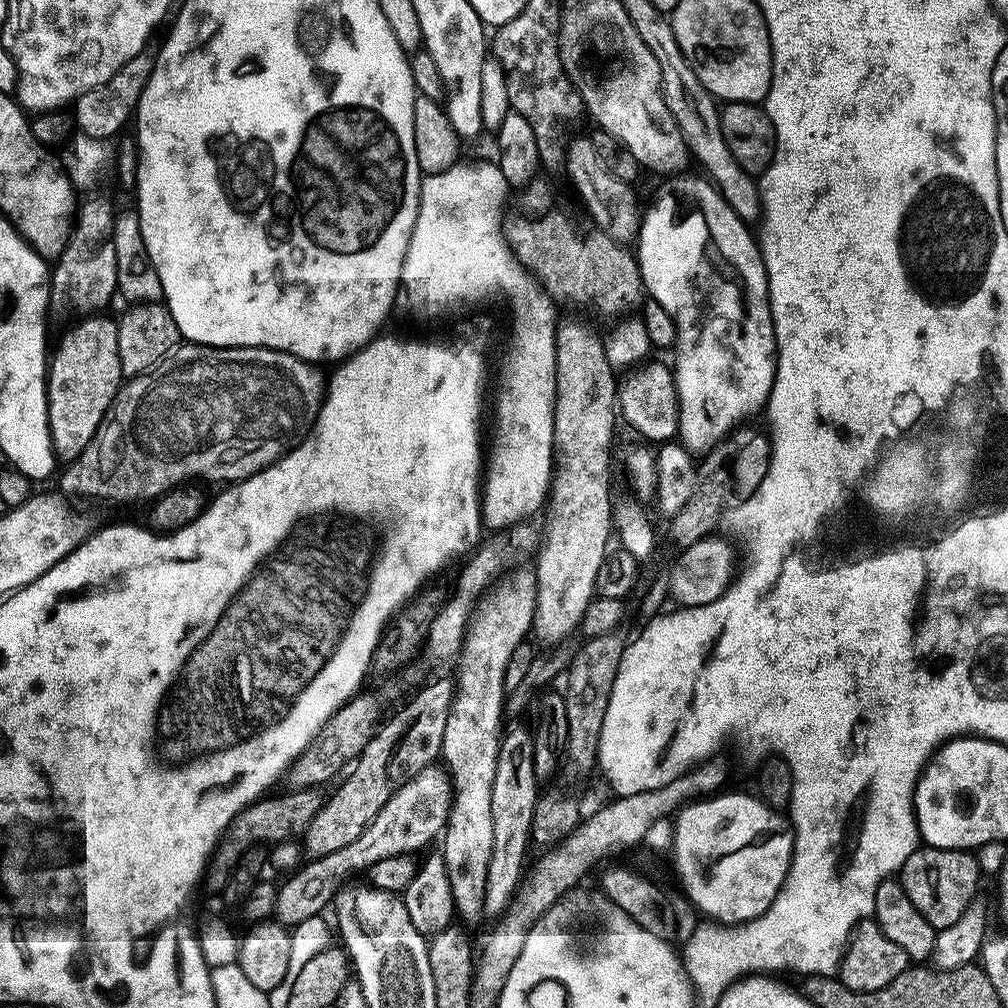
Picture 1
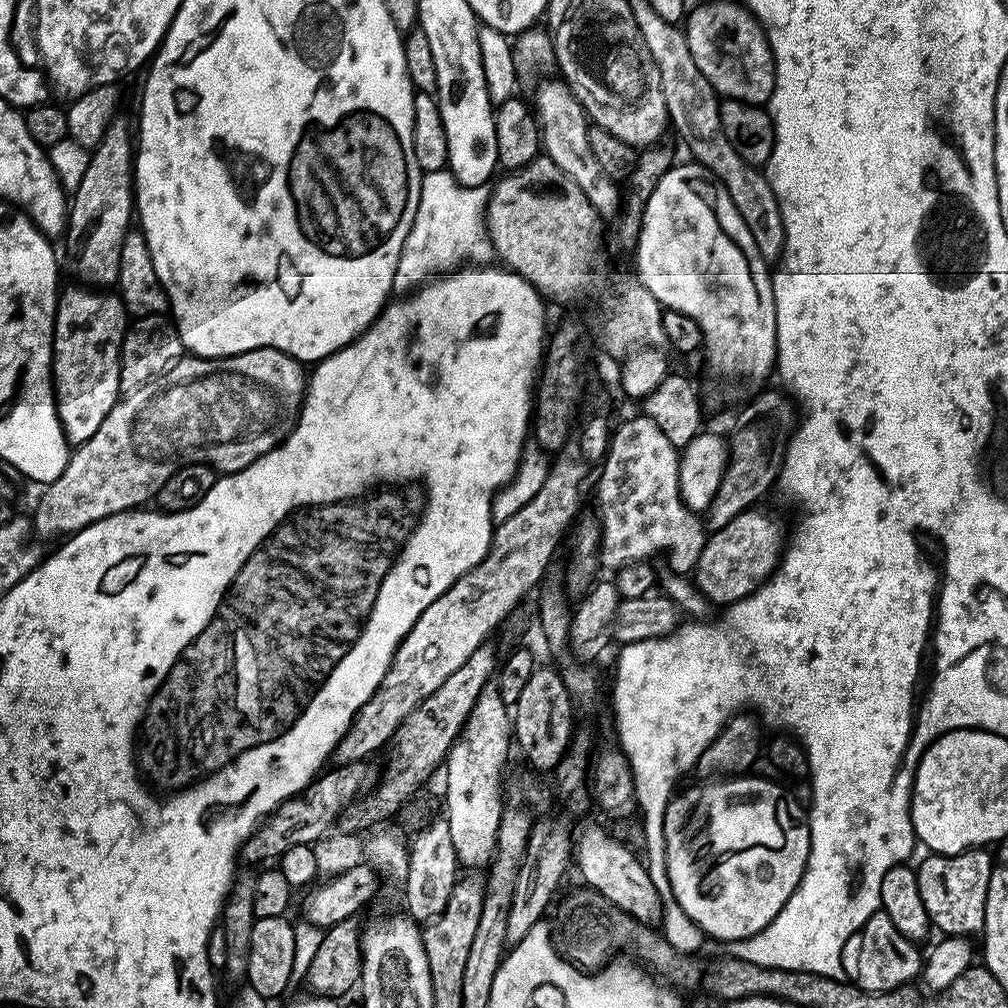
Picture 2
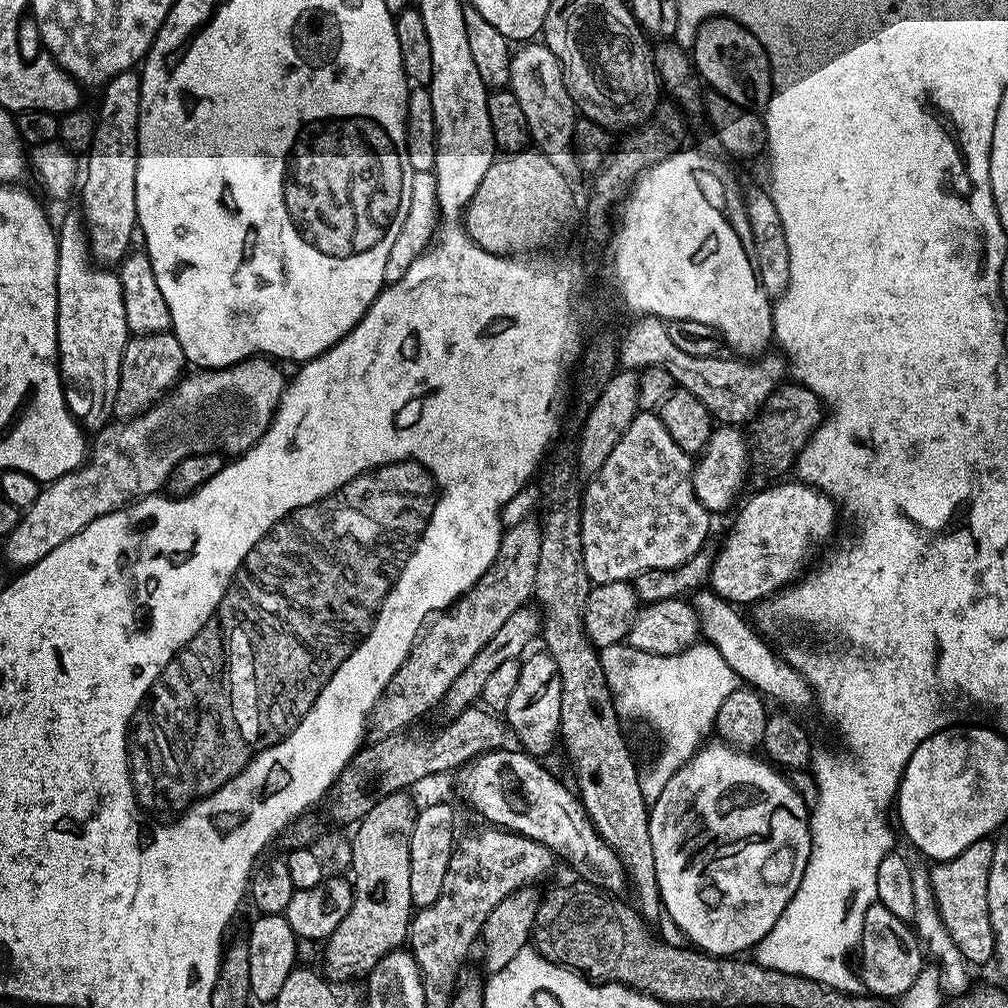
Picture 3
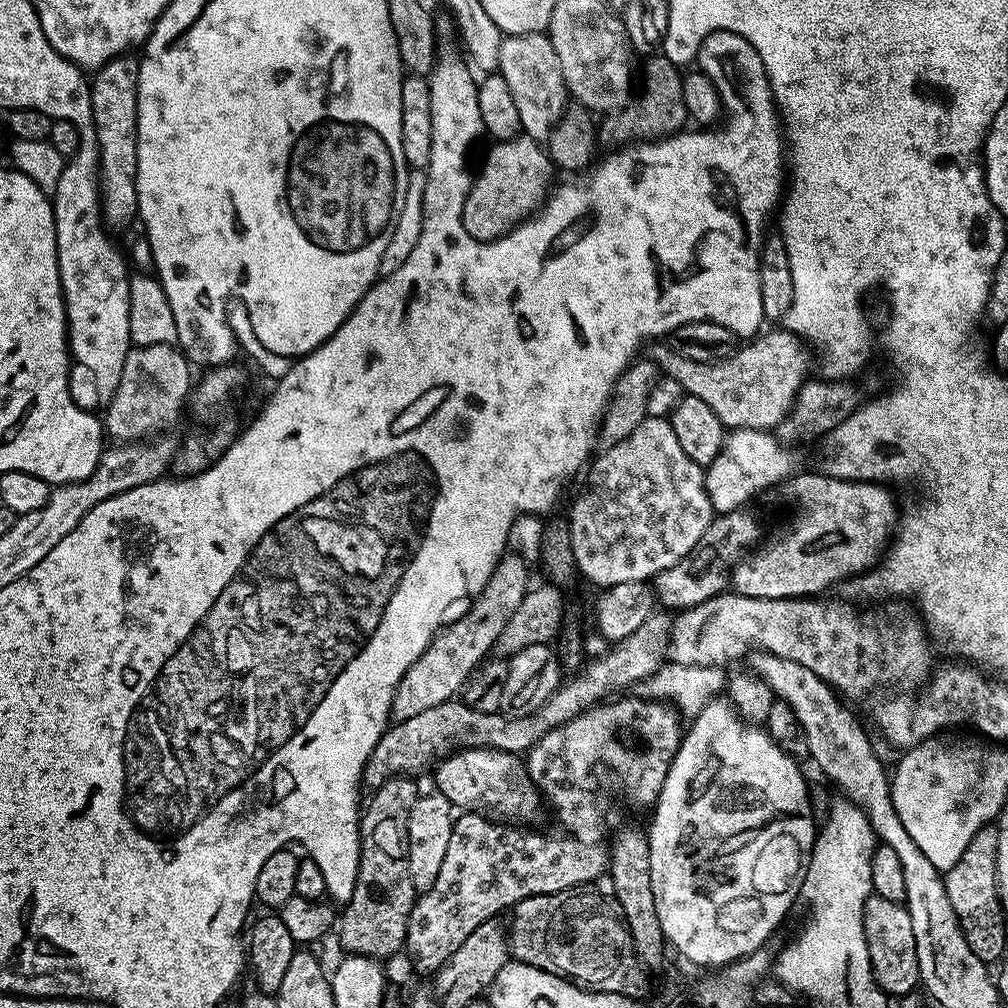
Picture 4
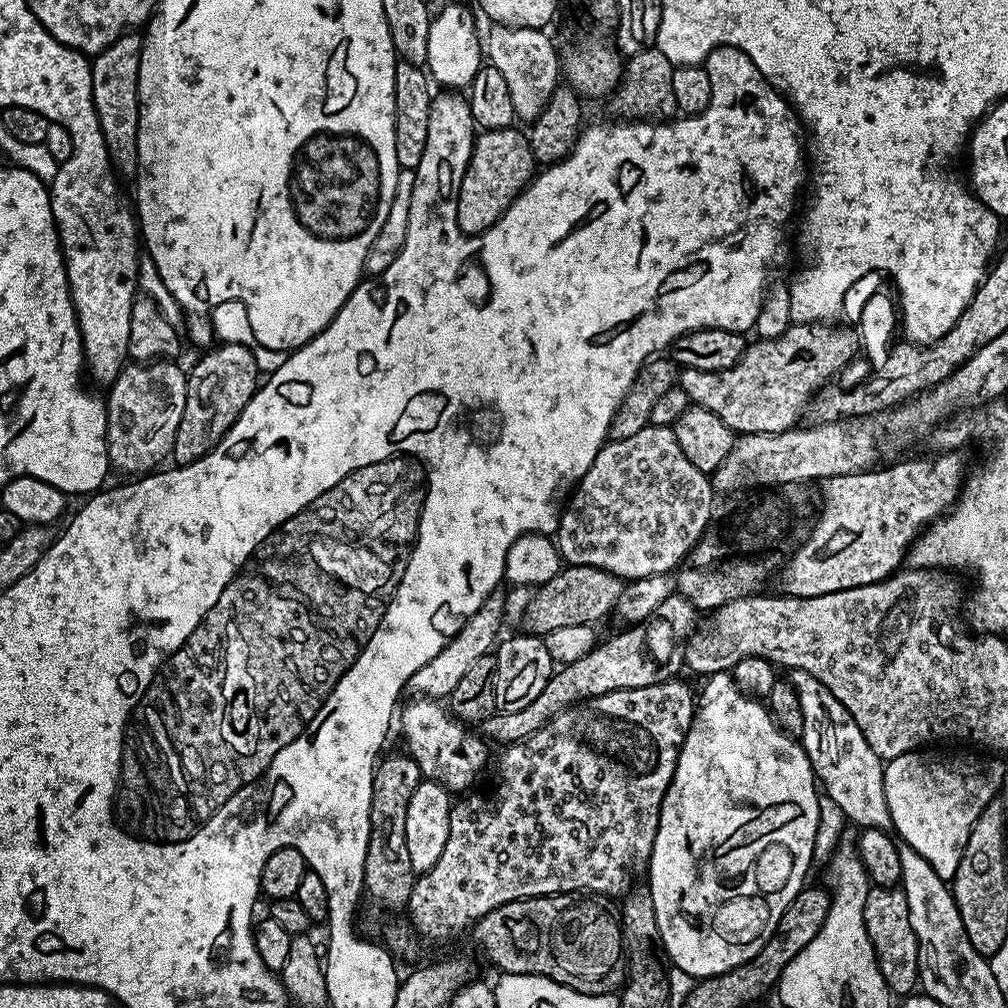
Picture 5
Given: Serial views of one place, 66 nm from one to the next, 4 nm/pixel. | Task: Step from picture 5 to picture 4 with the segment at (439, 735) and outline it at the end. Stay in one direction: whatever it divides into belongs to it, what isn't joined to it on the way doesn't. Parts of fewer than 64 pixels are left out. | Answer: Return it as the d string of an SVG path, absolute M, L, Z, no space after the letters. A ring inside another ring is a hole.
M462 748L439 761L435 772L435 791L444 795L453 809L483 810L493 817L520 826L527 825L527 820L534 819L540 812L541 793L532 782L527 763L517 753L489 748Z

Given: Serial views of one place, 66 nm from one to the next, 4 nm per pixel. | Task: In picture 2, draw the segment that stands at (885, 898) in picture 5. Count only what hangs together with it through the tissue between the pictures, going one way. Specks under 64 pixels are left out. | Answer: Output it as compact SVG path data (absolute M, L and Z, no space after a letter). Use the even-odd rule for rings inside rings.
M877 910L873 916L866 918L866 922L860 929L855 932L846 942L846 946L842 946L842 970L844 976L859 991L862 992L892 992L895 988L903 988L913 983L912 979L919 977L922 972L922 952L920 952L915 943L906 939L898 930L898 926L894 926L894 922L890 922L890 918L883 910Z

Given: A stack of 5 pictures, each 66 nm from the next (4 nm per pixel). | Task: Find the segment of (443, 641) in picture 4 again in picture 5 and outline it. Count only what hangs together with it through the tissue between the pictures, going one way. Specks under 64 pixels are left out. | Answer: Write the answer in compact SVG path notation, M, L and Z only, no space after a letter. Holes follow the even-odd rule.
M496 590L485 599L481 608L478 608L473 616L461 624L452 639L445 643L444 647L428 657L425 664L412 672L412 677L406 681L407 691L420 698L427 698L437 702L443 701L458 686L458 681L466 675L466 670L478 662L478 658L489 655L501 635L500 622L505 619L503 591Z

